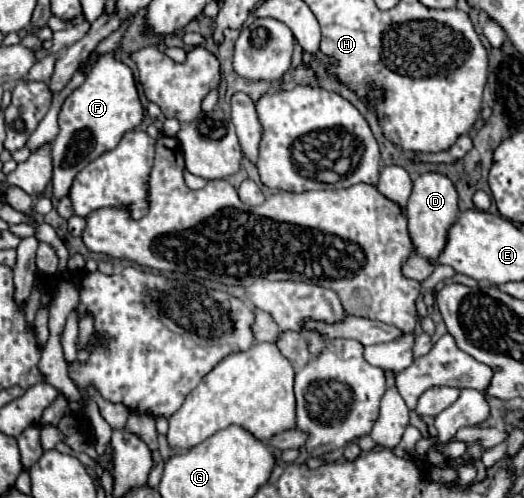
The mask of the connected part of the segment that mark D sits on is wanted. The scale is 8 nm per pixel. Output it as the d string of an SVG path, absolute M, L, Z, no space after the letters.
M425 172L421 174L415 184L411 198L407 202L407 218L409 218L409 234L415 244L415 252L419 256L425 256L429 260L437 260L439 252L445 246L447 240L447 230L459 216L457 208L457 190L453 182L439 172Z

